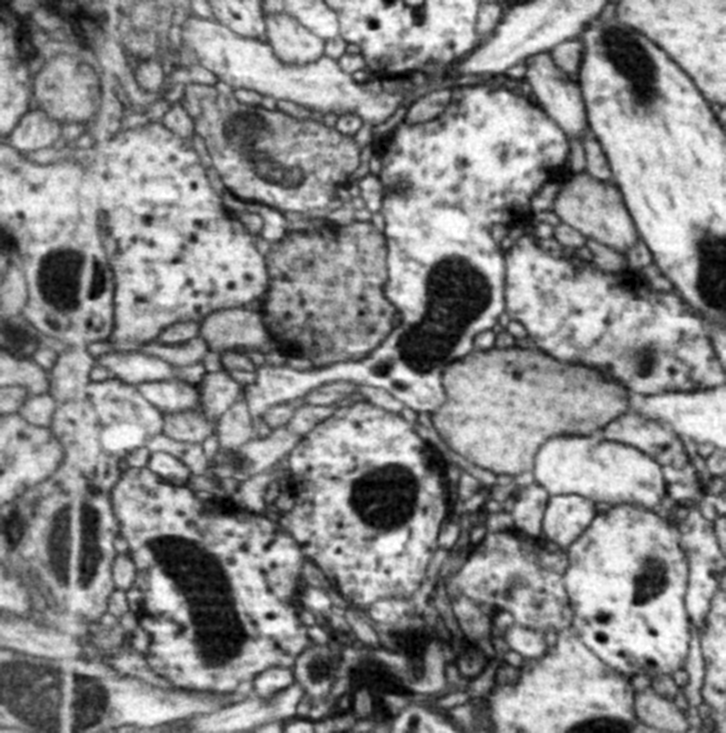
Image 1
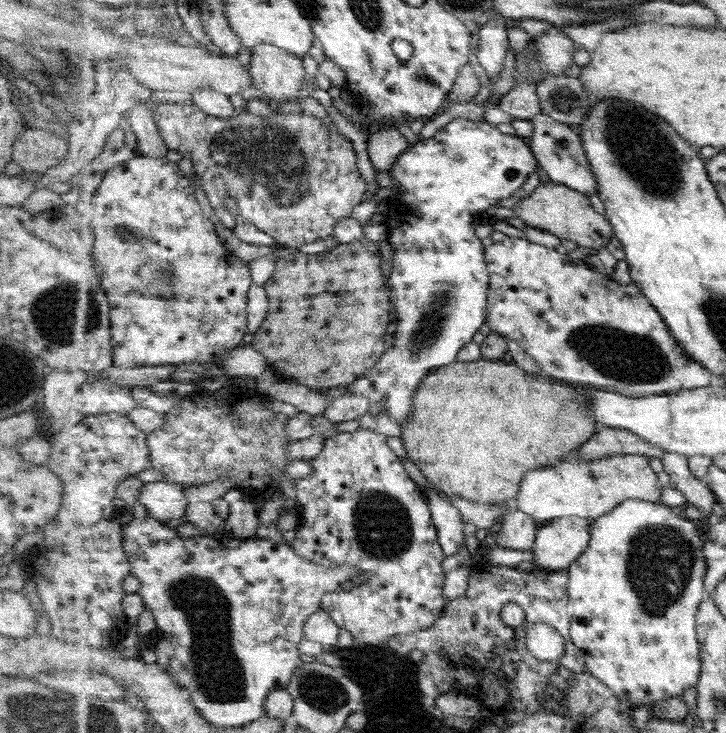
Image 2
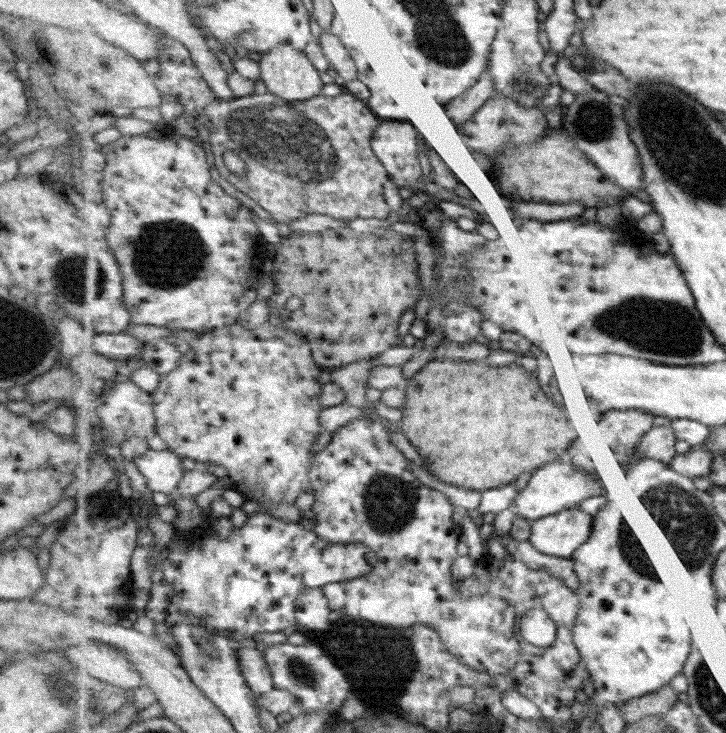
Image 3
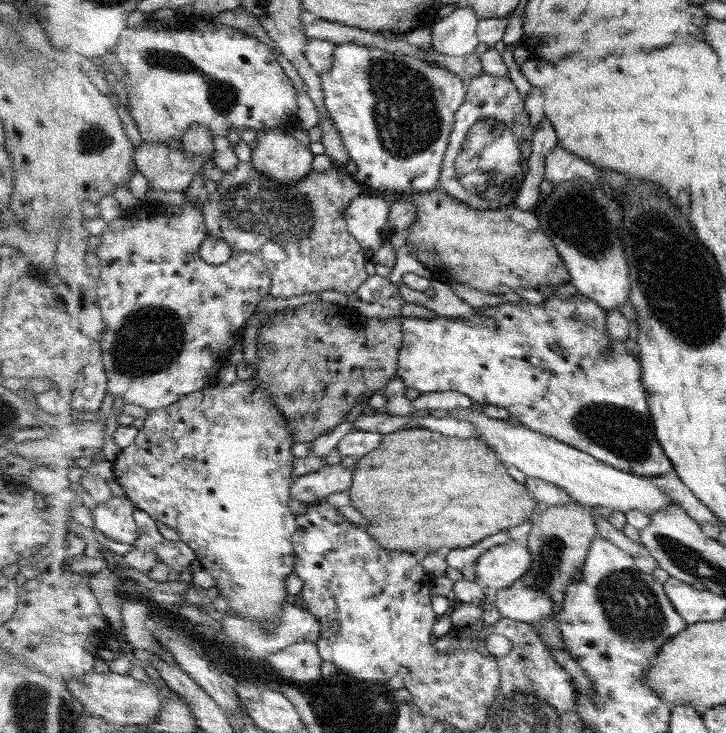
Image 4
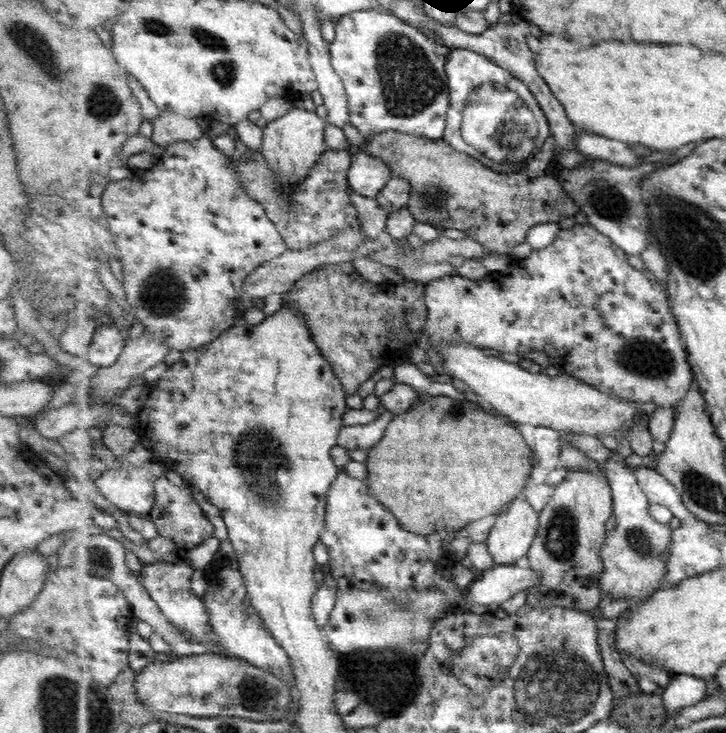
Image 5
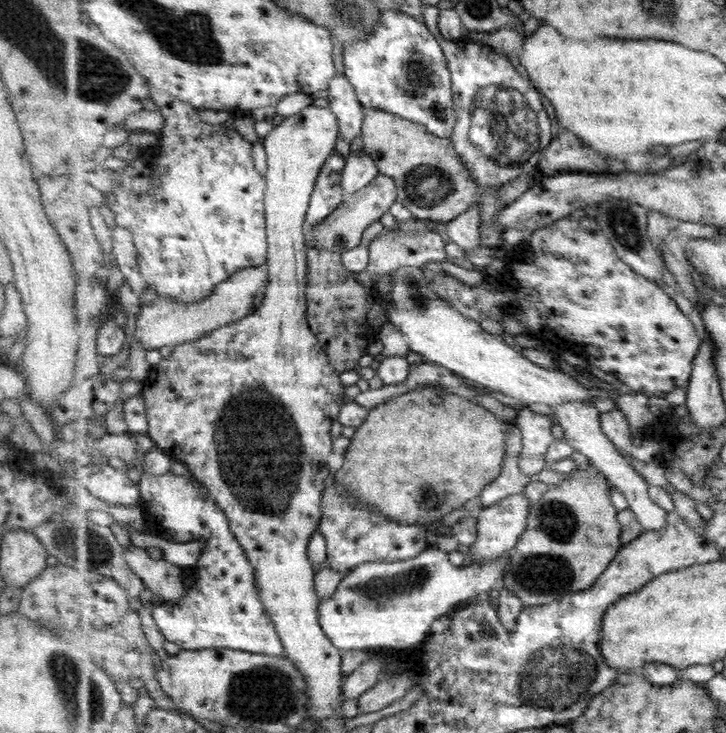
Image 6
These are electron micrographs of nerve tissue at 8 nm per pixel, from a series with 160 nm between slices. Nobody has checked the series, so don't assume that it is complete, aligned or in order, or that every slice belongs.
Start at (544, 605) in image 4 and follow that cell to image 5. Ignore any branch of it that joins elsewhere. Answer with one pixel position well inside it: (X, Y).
(496, 587)

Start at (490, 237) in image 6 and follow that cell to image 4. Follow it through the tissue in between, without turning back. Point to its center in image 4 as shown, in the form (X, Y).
(497, 251)

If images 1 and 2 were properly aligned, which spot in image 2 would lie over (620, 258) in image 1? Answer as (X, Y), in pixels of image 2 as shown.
(604, 270)

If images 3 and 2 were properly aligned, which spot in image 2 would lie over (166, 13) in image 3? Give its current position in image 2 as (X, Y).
(162, 34)

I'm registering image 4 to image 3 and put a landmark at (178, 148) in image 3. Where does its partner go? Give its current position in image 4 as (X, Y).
(167, 226)

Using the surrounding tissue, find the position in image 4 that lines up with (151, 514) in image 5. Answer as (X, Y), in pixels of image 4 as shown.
(125, 540)

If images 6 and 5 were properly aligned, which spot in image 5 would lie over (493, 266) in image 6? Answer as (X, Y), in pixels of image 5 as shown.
(506, 273)

